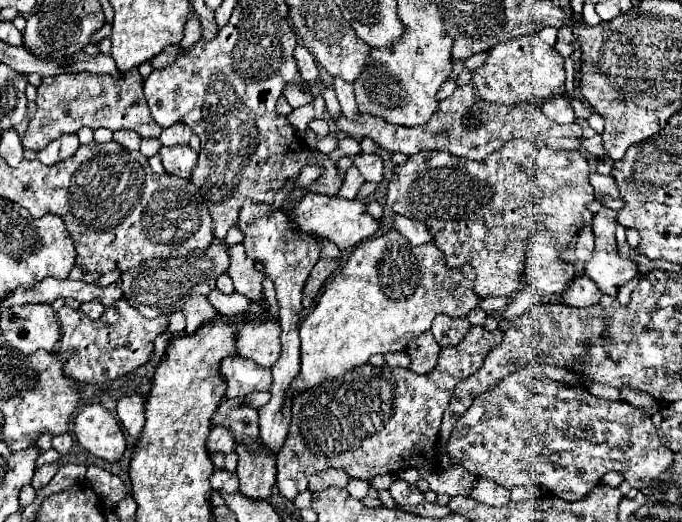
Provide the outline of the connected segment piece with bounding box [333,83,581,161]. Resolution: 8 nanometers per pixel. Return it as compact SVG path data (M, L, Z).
M467 83L455 89L455 93L441 101L439 109L431 117L431 121L423 127L401 127L391 125L375 115L357 113L355 119L347 119L343 113L333 121L335 127L351 137L363 139L371 137L377 145L385 147L387 151L399 151L405 155L415 155L419 151L447 151L457 157L467 157L481 161L489 153L497 151L501 143L511 139L525 139L525 141L545 141L549 137L581 137L581 129L577 123L561 125L543 115L543 111L535 103L519 103L519 105L495 105L483 101L475 93L475 85Z

